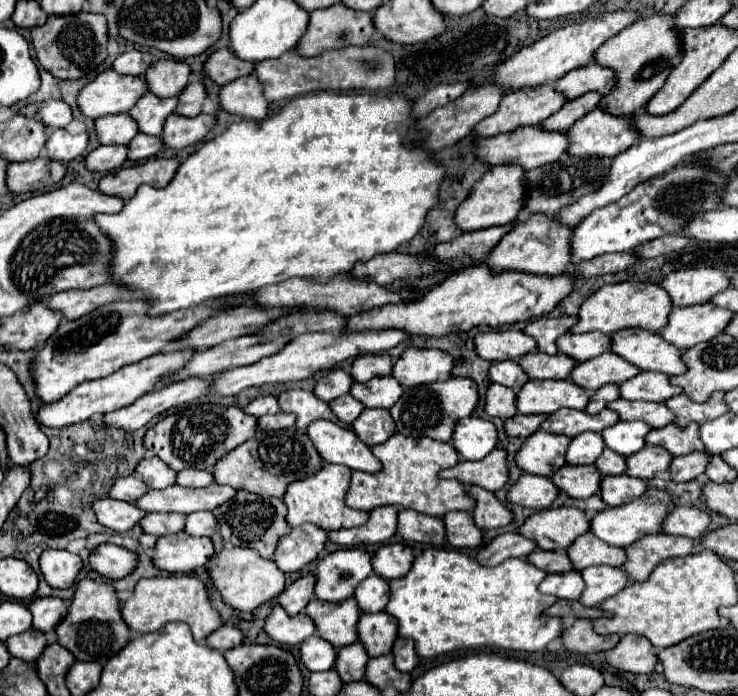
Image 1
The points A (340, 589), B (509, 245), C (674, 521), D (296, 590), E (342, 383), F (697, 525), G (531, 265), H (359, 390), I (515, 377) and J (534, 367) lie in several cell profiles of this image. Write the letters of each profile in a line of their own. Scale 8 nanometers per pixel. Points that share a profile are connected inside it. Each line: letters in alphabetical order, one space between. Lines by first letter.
A
B G
C F
D
E
H
I
J

